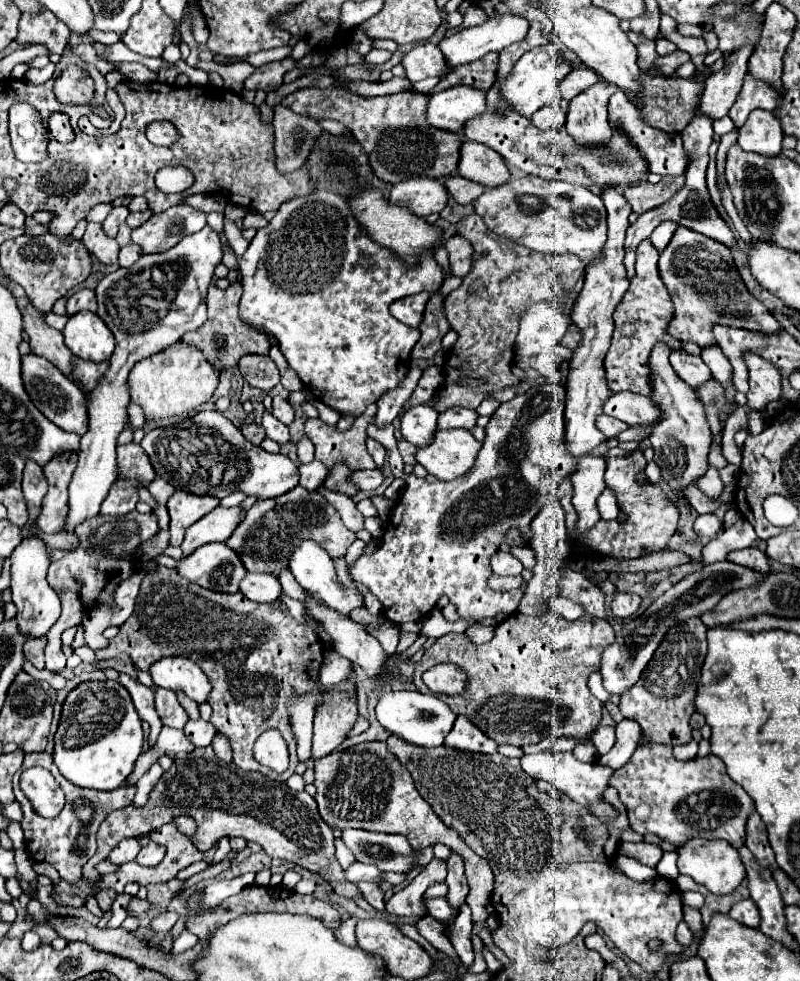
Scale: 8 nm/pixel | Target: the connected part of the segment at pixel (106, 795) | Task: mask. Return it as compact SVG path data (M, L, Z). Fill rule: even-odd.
M43 751L43 753L27 753L25 761L23 761L23 766L13 777L12 786L13 791L15 791L15 799L21 803L23 813L25 813L25 817L21 821L21 827L23 827L23 833L25 833L27 851L31 853L31 857L35 861L47 861L47 863L51 863L59 871L61 879L67 881L69 885L77 885L81 881L81 869L83 869L83 865L95 853L95 833L97 831L91 831L91 829L95 829L97 825L101 825L103 819L113 809L131 805L133 797L135 797L135 787L125 787L125 791L119 791L119 789L113 789L113 791L95 791L95 789L83 789L83 787L73 785L71 781L67 781L61 775L61 771L57 769L57 765L53 763L51 753L47 753L47 751ZM31 765L39 765L39 767L49 769L51 775L57 779L57 783L61 785L61 789L65 791L65 797L67 797L65 809L57 817L53 817L53 819L39 817L31 809L31 803L27 801L27 797L23 797L23 791L19 787L19 779L22 771L29 769Z

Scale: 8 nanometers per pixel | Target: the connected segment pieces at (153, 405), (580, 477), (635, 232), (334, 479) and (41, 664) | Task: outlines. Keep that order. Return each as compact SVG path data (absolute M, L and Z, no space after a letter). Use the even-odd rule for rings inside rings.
M175 343L171 349L135 363L127 383L131 403L141 405L145 421L157 421L165 417L181 417L207 403L219 383L219 371L211 369L199 349L185 343Z
M583 455L577 461L577 471L571 475L575 495L573 495L573 505L579 513L579 529L589 529L599 521L599 511L597 511L597 497L605 491L605 459L603 457L593 457L593 455Z
M699 109L695 111L695 119L687 125L687 129L681 133L683 137L683 149L687 153L687 167L685 167L685 185L663 205L643 213L629 229L627 229L627 239L625 239L625 269L627 269L627 277L635 275L635 249L637 245L647 239L651 235L651 231L665 219L675 221L677 225L683 225L691 231L703 233L723 245L727 245L729 249L737 249L737 239L733 235L733 231L729 229L729 225L723 221L723 217L719 215L719 211L715 209L715 205L709 199L709 189L707 189L707 181L705 181L705 173L707 173L707 163L709 163L709 147L713 143L713 121L705 115L699 113Z
M335 465L335 469L325 477L325 485L331 489L331 491L339 491L339 493L345 493L345 495L355 495L357 489L347 483L347 477L351 475L351 469L347 469L347 465Z
M30 639L23 646L27 661L31 661L39 670L45 668L44 649L45 639Z

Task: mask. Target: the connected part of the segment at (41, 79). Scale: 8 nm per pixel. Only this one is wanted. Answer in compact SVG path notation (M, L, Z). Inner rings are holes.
M49 63L47 67L43 67L43 69L29 69L27 73L25 73L25 81L27 83L33 83L33 85L43 85L43 83L47 83L51 77L53 77L53 73L55 73L55 65L53 63Z

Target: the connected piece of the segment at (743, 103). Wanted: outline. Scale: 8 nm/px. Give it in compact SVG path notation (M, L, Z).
M747 75L737 101L729 109L729 117L733 119L733 123L737 127L741 127L747 121L747 115L753 109L757 109L757 105L761 105L761 109L773 111L777 107L777 103L779 103L779 91L773 85L767 85L765 81L759 81L755 77Z

